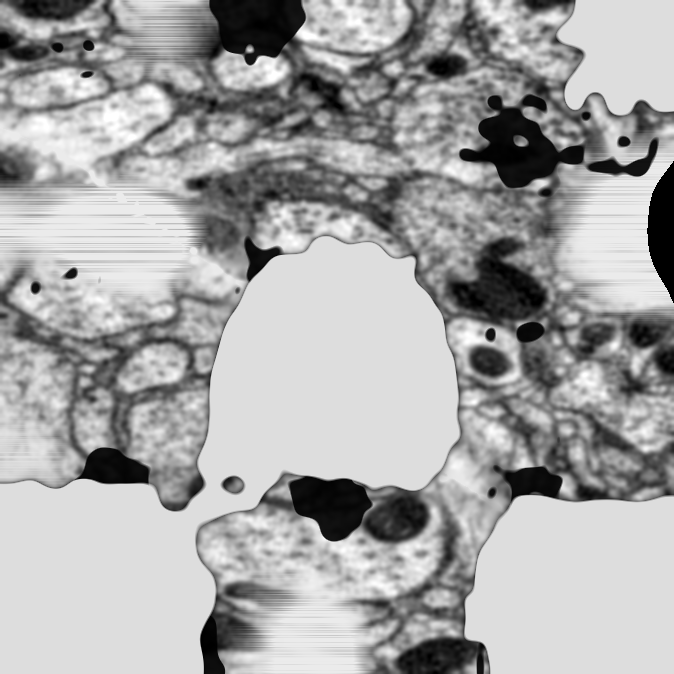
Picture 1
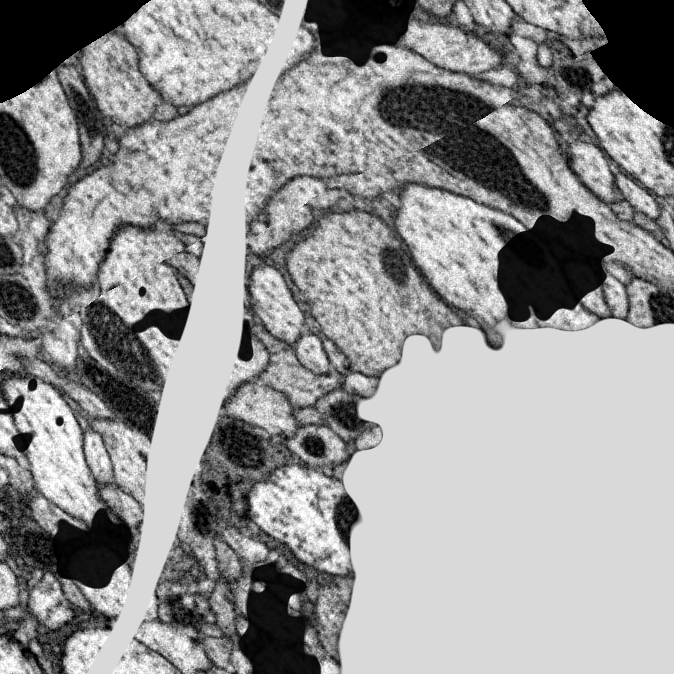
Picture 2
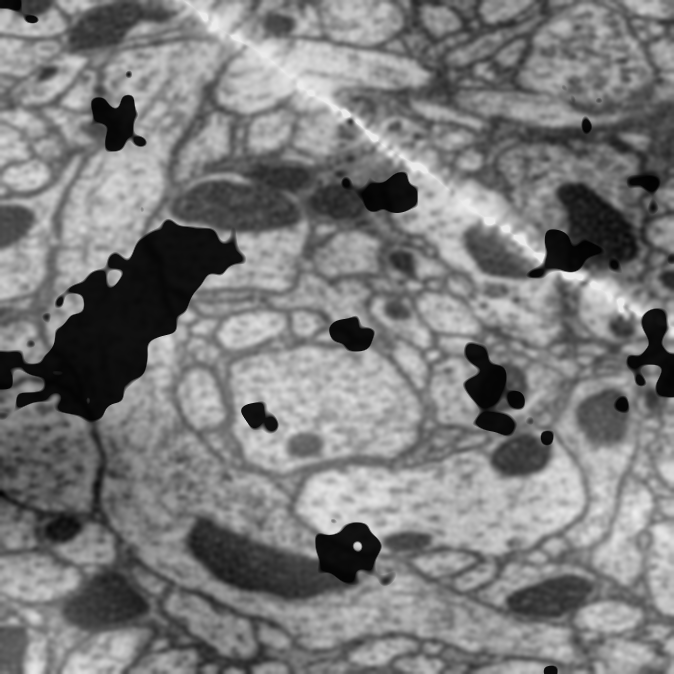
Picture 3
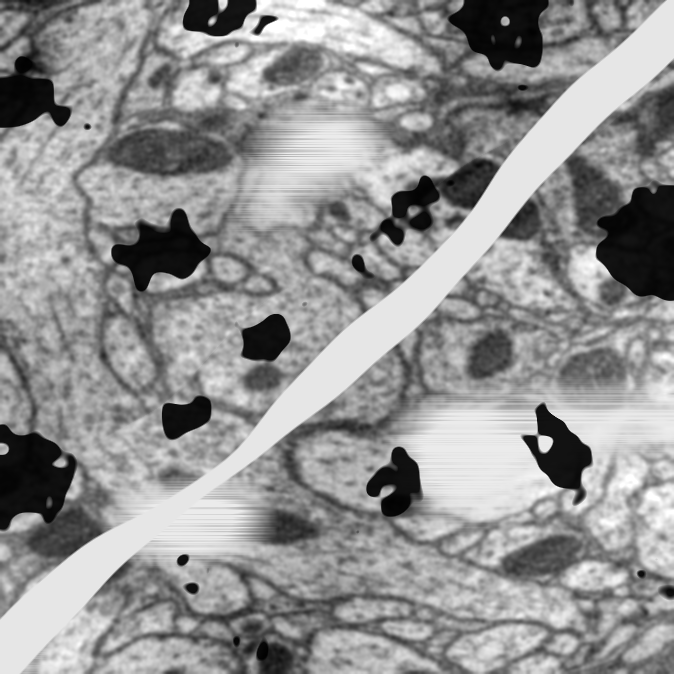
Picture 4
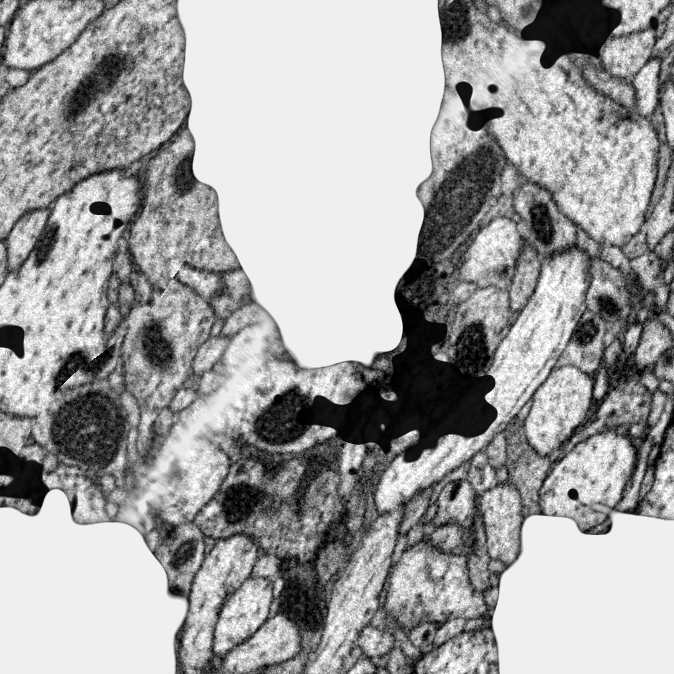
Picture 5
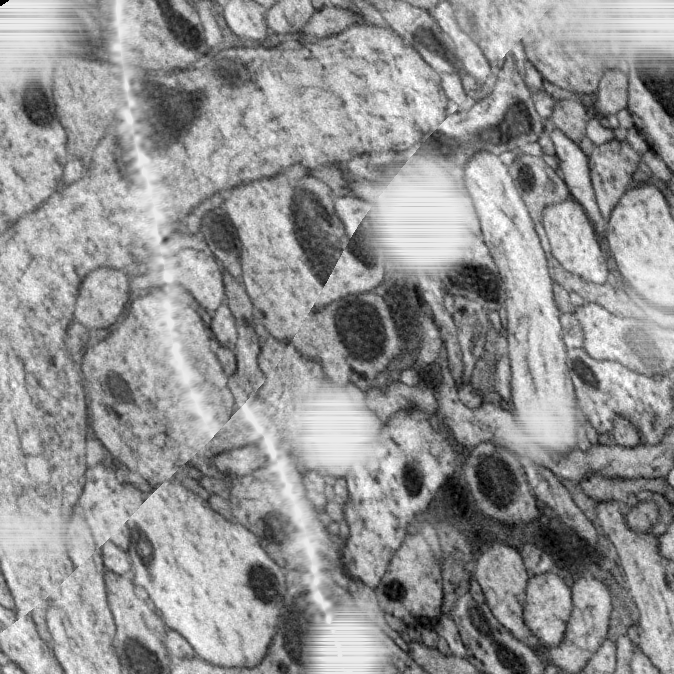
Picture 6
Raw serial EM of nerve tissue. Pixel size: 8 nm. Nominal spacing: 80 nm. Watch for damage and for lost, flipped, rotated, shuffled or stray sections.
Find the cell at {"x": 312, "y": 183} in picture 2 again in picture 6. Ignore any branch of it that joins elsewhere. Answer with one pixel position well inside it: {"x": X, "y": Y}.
{"x": 102, "y": 296}

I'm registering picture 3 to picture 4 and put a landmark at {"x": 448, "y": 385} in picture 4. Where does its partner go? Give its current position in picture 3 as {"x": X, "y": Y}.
{"x": 456, "y": 424}

